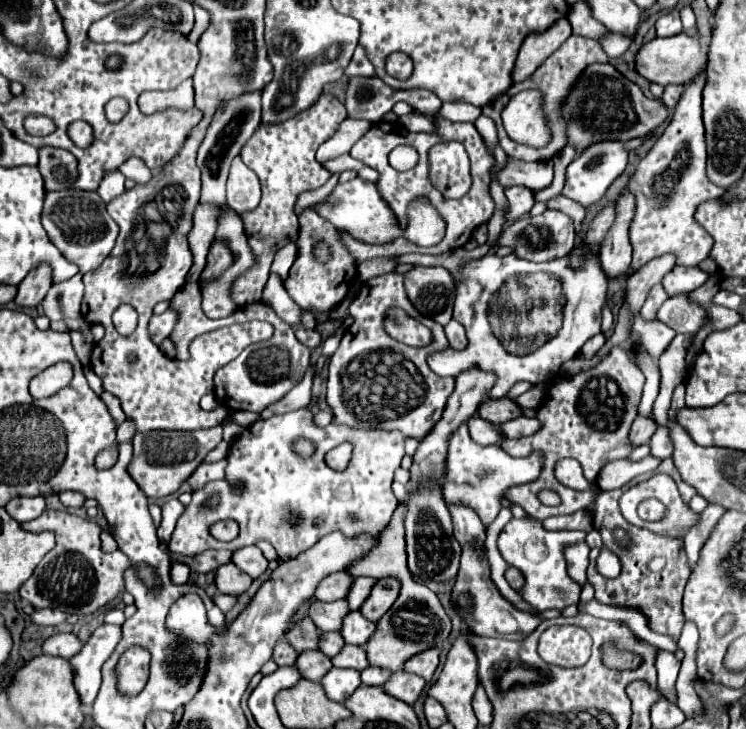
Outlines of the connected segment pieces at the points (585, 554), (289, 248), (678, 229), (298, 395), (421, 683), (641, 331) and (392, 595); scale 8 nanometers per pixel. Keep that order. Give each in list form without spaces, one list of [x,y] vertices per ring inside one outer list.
[[[577,543],[577,545],[571,545],[567,551],[565,551],[565,559],[567,559],[567,573],[573,581],[577,581],[579,585],[585,585],[587,581],[587,565],[589,565],[589,547],[587,543]]]
[[[287,243],[285,247],[281,247],[277,253],[275,253],[275,259],[273,259],[273,265],[271,265],[271,273],[279,275],[283,281],[287,279],[287,273],[295,261],[295,255],[297,255],[297,247],[295,243]]]
[[[705,77],[693,81],[685,89],[685,97],[677,103],[673,119],[649,155],[639,163],[633,173],[631,193],[635,195],[635,217],[629,227],[629,239],[633,245],[633,271],[639,271],[645,263],[665,253],[675,255],[675,265],[697,267],[709,257],[713,237],[693,219],[693,213],[701,201],[723,197],[725,189],[711,183],[705,173],[705,129],[701,119],[701,91]]]
[[[311,361],[311,367],[309,367],[307,375],[303,377],[303,381],[297,383],[291,389],[291,393],[287,393],[281,401],[277,401],[277,403],[273,403],[273,405],[267,407],[267,417],[307,407],[311,403],[311,385],[313,385],[313,361]]]
[[[397,671],[397,673],[393,673],[393,677],[385,683],[385,691],[387,691],[389,695],[393,695],[393,697],[397,697],[397,699],[409,703],[409,705],[413,705],[413,703],[421,697],[425,685],[427,685],[427,681],[425,681],[423,677],[409,675],[409,673],[405,673],[405,671]]]
[[[641,315],[635,317],[635,325],[633,331],[641,337],[643,347],[649,351],[651,357],[661,357],[661,353],[667,349],[667,345],[671,343],[671,339],[675,337],[675,331],[669,329],[667,325],[661,325],[657,319],[655,321],[643,321]]]
[[[397,579],[377,581],[377,585],[373,587],[373,593],[367,597],[365,605],[361,607],[363,617],[377,623],[387,613],[387,609],[395,603],[397,595],[399,595],[399,581]]]

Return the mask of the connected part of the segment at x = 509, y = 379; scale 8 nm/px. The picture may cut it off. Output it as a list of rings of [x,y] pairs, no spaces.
[[[617,201],[603,207],[595,215],[595,219],[589,223],[585,237],[581,237],[579,249],[583,251],[581,253],[583,263],[579,267],[571,267],[569,255],[545,263],[545,269],[549,269],[549,273],[557,273],[557,277],[561,277],[561,283],[565,285],[565,297],[567,297],[565,325],[561,327],[561,333],[557,333],[557,337],[553,337],[553,341],[545,345],[545,349],[537,349],[537,353],[531,353],[529,357],[513,357],[511,353],[505,353],[503,345],[497,341],[497,337],[493,335],[493,329],[489,327],[489,297],[493,295],[493,289],[497,289],[497,285],[501,285],[501,281],[505,281],[509,273],[533,273],[533,269],[541,267],[541,263],[531,263],[531,261],[519,259],[517,255],[499,257],[495,253],[489,253],[483,259],[467,263],[463,267],[463,283],[457,285],[453,319],[459,321],[467,331],[467,337],[469,337],[467,349],[456,351],[448,348],[445,351],[432,353],[429,355],[429,367],[437,375],[445,375],[445,377],[457,377],[461,371],[469,371],[469,369],[481,369],[481,371],[493,373],[495,385],[487,391],[485,395],[487,399],[507,397],[509,389],[517,381],[537,381],[539,383],[543,379],[557,377],[561,365],[573,359],[589,337],[601,333],[601,309],[607,303],[607,277],[597,257],[599,257],[599,249],[601,249],[601,243],[609,227],[615,223],[615,215],[617,215]]]

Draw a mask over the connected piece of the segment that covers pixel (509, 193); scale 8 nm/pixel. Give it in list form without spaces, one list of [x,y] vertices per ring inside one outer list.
[[[513,185],[505,189],[507,207],[505,207],[505,219],[509,223],[525,217],[533,207],[533,191],[523,185]]]

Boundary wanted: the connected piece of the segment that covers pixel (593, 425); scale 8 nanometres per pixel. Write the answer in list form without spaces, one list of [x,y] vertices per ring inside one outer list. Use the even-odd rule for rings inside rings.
[[[613,347],[611,353],[591,371],[579,373],[575,377],[553,379],[549,389],[549,399],[537,411],[537,419],[543,423],[543,429],[531,437],[507,439],[505,445],[501,445],[513,457],[527,457],[535,451],[543,453],[541,475],[527,485],[511,487],[507,491],[507,499],[511,503],[521,505],[533,519],[539,521],[553,515],[571,515],[587,509],[599,493],[597,475],[601,467],[615,459],[627,459],[635,449],[635,445],[629,441],[629,429],[637,417],[637,405],[641,401],[643,383],[645,377],[641,369],[637,367],[629,351],[625,351],[623,347]],[[561,457],[573,457],[581,461],[585,477],[595,485],[593,491],[573,491],[555,479],[553,465]],[[541,489],[553,489],[561,493],[561,505],[545,507],[541,501],[537,501],[537,493]]]

